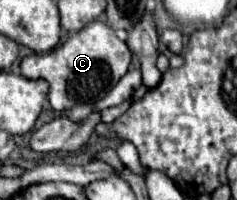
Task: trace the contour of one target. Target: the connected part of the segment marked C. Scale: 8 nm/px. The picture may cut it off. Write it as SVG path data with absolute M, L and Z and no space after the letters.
M92 21L84 29L70 33L68 41L48 53L34 53L22 59L20 69L28 79L46 79L50 85L48 101L52 109L66 111L78 103L98 103L128 71L132 53L128 45L116 37L114 29L102 21Z

